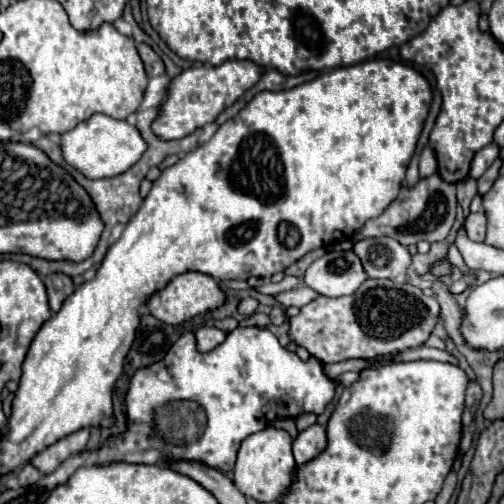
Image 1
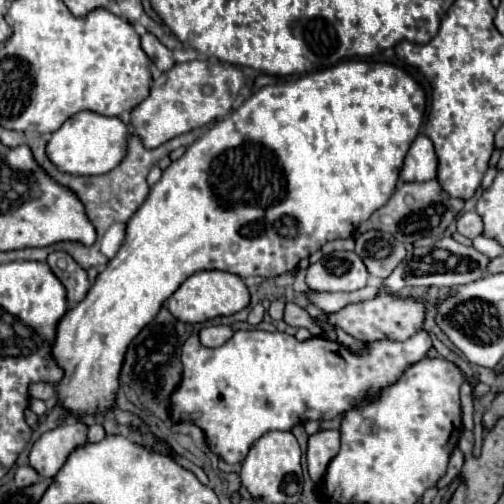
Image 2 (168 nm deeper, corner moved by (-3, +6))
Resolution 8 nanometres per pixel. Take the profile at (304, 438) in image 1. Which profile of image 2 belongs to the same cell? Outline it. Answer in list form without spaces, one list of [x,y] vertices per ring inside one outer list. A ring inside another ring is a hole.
[[[321,430],[313,436],[309,436],[307,468],[309,468],[309,476],[315,484],[321,484],[325,470],[327,470],[329,462],[337,456],[339,448],[341,448],[339,430]]]

